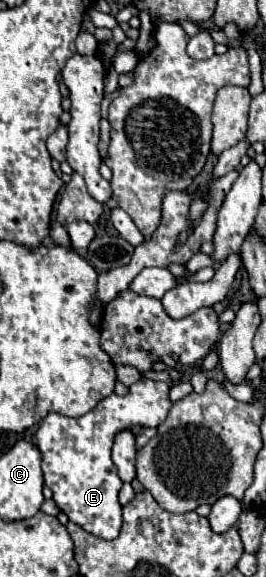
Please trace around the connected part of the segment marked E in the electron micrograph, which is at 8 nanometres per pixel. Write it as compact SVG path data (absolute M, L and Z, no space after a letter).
M139 380L137 384L129 386L127 396L111 394L103 398L93 408L93 412L81 418L69 418L51 412L41 422L35 434L35 442L43 454L45 484L51 488L53 500L69 516L71 522L105 540L113 540L119 536L121 504L117 500L117 494L123 482L111 460L113 438L127 426L159 426L165 422L169 410L169 384Z

